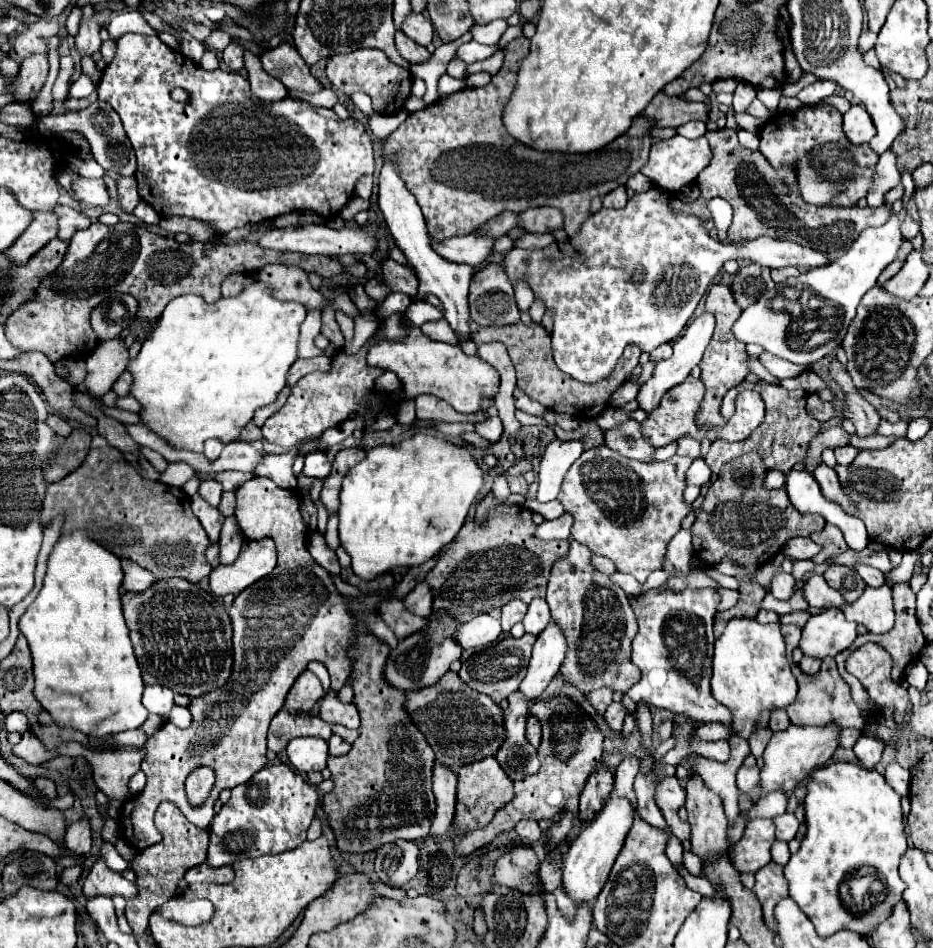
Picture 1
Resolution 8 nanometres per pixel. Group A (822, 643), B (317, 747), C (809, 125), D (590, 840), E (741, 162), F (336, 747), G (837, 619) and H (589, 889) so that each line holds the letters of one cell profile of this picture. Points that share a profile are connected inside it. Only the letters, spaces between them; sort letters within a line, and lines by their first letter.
A G
B
C
D H
E
F

